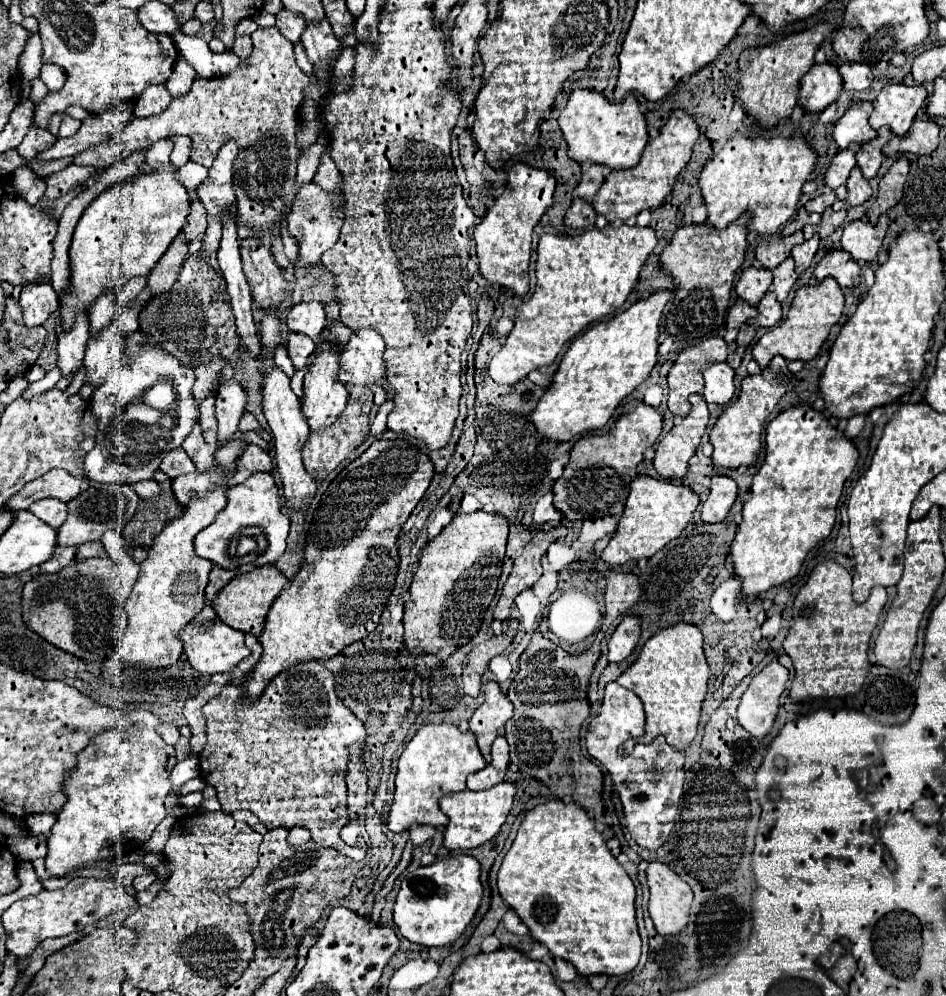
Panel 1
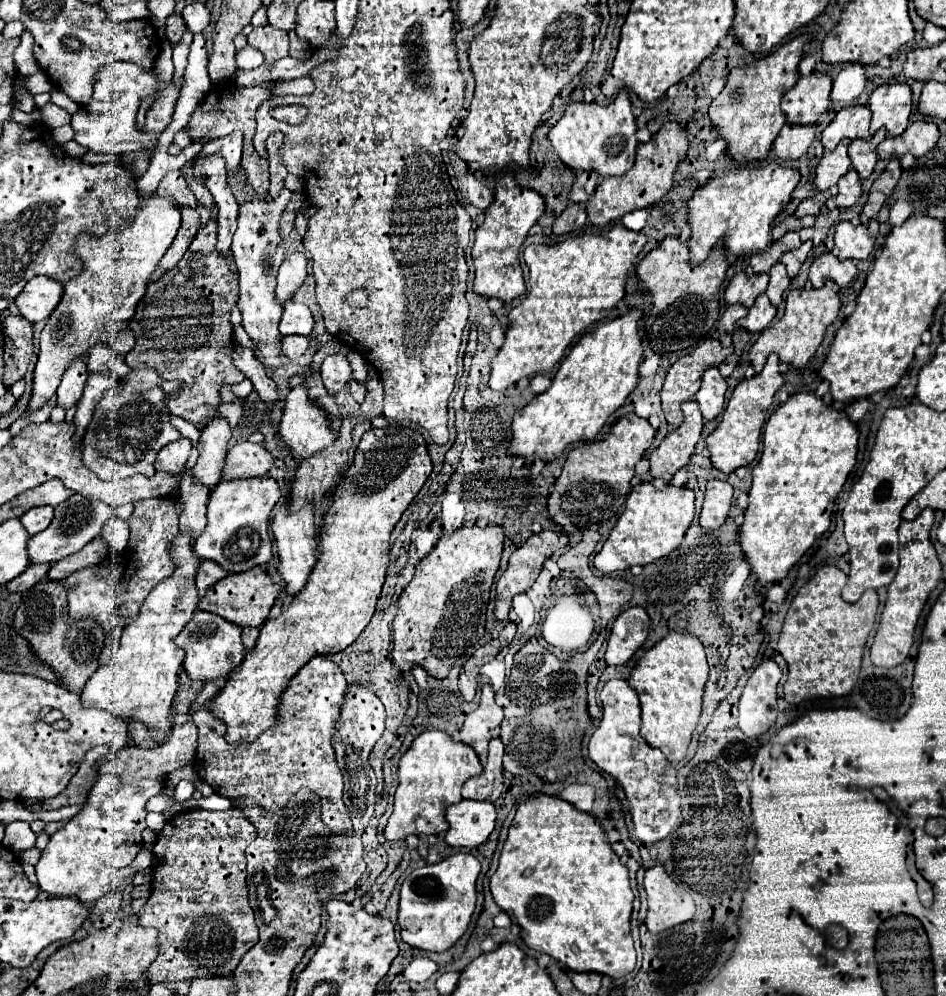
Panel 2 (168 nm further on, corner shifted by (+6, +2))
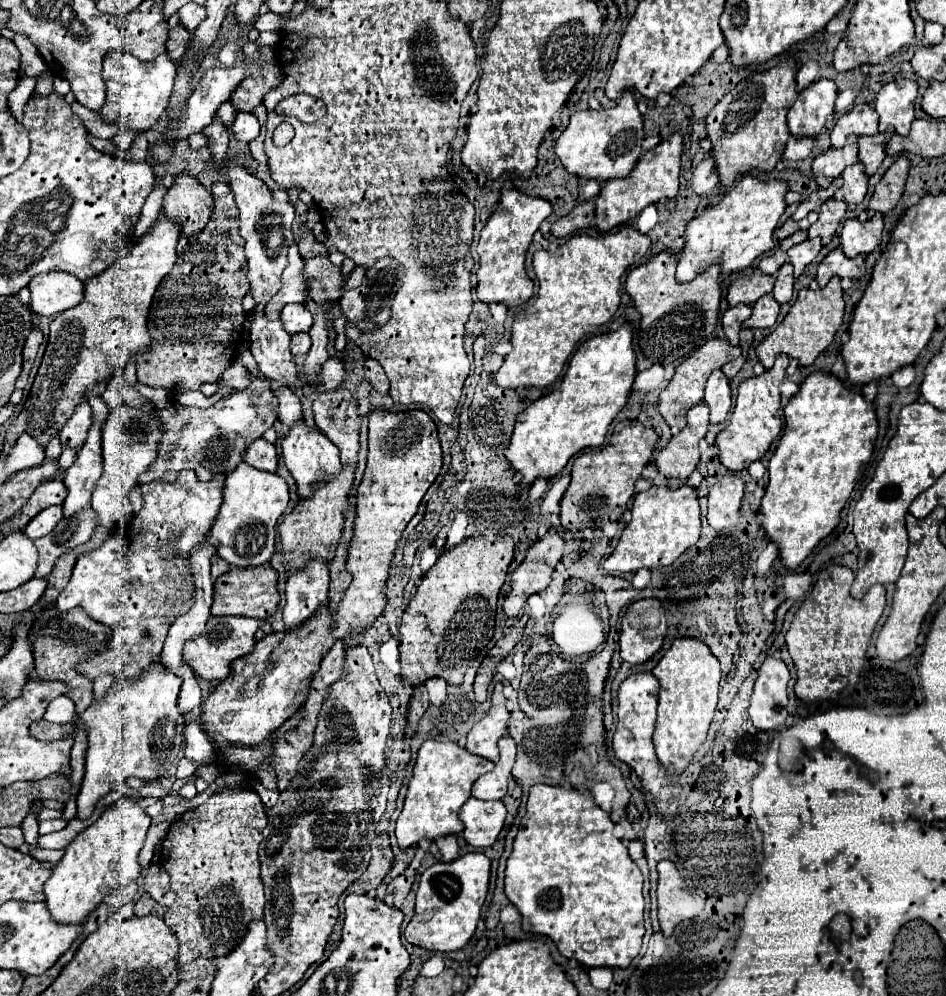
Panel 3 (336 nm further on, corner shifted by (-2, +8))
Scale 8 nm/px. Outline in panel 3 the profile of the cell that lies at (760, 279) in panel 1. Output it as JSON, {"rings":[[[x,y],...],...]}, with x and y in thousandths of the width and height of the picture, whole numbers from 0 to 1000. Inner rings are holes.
{"rings":[[[796,273],[796,275],[788,275],[783,279],[779,279],[771,291],[768,291],[768,305],[771,307],[779,307],[781,303],[785,305],[796,305],[800,303],[800,299],[813,295],[817,291],[819,279],[811,277],[807,273]]]}

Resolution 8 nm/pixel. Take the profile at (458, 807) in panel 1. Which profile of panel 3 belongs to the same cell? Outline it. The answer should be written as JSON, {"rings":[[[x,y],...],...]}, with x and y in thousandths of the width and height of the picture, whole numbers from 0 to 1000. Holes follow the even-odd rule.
{"rings":[[[496,801],[485,815],[485,821],[492,827],[489,839],[494,847],[502,851],[519,849],[532,831],[534,817],[536,813],[530,803],[513,805],[513,803]]]}

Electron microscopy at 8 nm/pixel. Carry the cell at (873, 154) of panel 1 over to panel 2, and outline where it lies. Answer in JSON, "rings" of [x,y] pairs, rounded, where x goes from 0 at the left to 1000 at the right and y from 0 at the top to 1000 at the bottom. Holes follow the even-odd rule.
{"rings":[[[902,141],[897,145],[897,159],[902,163],[902,169],[906,171],[906,175],[910,179],[919,179],[919,175],[925,169],[927,163],[927,153],[925,153],[925,145],[921,141]]]}

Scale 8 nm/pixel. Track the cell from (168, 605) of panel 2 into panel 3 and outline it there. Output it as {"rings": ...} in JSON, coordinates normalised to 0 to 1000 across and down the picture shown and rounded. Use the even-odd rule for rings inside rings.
{"rings":[[[168,665],[160,667],[149,683],[141,687],[124,685],[105,707],[96,707],[86,723],[94,729],[94,751],[90,761],[90,781],[81,799],[81,821],[92,823],[100,807],[134,781],[168,785],[187,771],[193,747],[193,719],[187,711],[191,683],[179,677]]]}

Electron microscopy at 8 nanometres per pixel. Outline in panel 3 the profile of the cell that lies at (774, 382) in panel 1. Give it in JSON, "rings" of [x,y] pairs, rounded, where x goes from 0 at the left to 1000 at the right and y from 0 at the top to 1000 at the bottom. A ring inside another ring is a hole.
{"rings":[[[823,355],[819,361],[819,367],[815,371],[811,371],[804,378],[796,378],[796,380],[781,386],[781,398],[779,398],[773,422],[771,422],[768,430],[758,436],[760,462],[773,474],[783,474],[783,472],[792,470],[794,464],[804,462],[813,454],[815,446],[823,440],[823,436],[826,436],[823,386],[830,380],[832,367],[834,367],[834,359],[830,355]]]}

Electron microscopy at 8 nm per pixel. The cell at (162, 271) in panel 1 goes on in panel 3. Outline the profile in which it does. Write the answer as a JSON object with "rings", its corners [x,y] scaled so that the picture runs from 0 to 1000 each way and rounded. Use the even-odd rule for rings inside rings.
{"rings":[[[196,171],[185,177],[183,187],[172,199],[172,213],[187,225],[198,237],[206,237],[217,229],[225,211],[223,193],[200,177]]]}

